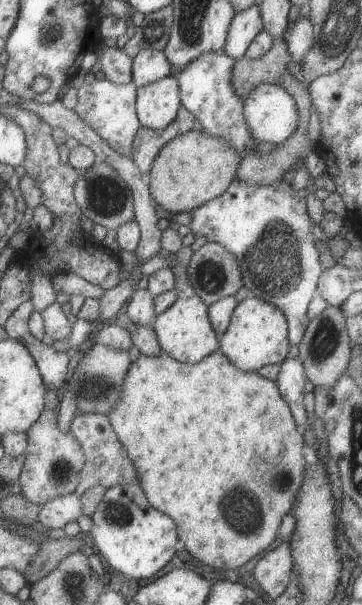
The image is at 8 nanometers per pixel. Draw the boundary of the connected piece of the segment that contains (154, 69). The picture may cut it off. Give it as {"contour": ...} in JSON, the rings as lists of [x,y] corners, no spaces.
{"contour":[[[141,50],[134,58],[134,77],[132,82],[138,87],[157,82],[168,77],[173,70],[165,51]]]}

